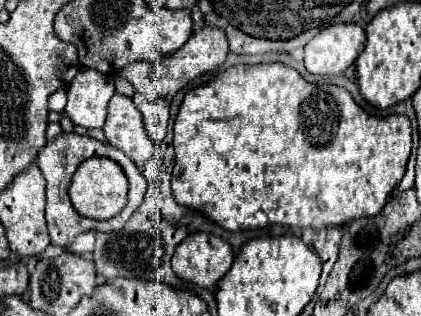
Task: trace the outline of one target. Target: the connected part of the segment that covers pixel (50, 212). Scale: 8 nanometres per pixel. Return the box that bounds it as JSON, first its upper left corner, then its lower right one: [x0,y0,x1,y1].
[38,133,146,247]

